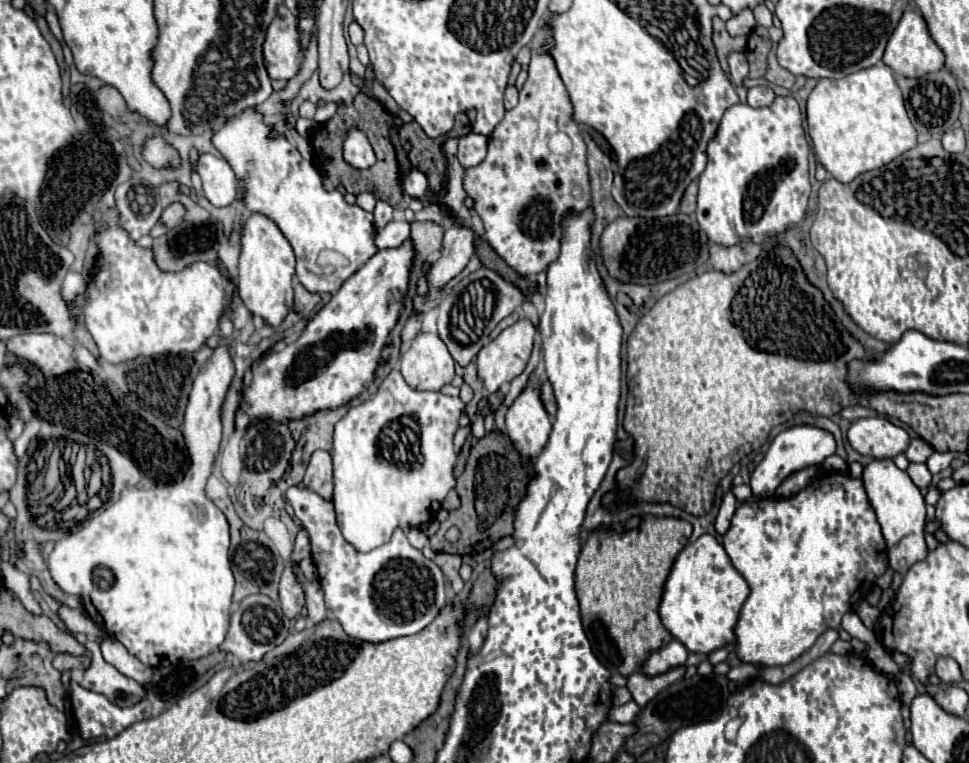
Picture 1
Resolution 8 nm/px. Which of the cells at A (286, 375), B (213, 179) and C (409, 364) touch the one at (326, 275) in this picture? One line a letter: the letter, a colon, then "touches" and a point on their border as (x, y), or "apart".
A: touches (355, 271)
B: touches (232, 170)
C: apart

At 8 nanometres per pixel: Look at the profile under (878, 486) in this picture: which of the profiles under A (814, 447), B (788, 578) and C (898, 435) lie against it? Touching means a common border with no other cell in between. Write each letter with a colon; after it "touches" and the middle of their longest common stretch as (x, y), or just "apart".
A: apart
B: touches (877, 520)
C: touches (881, 458)

